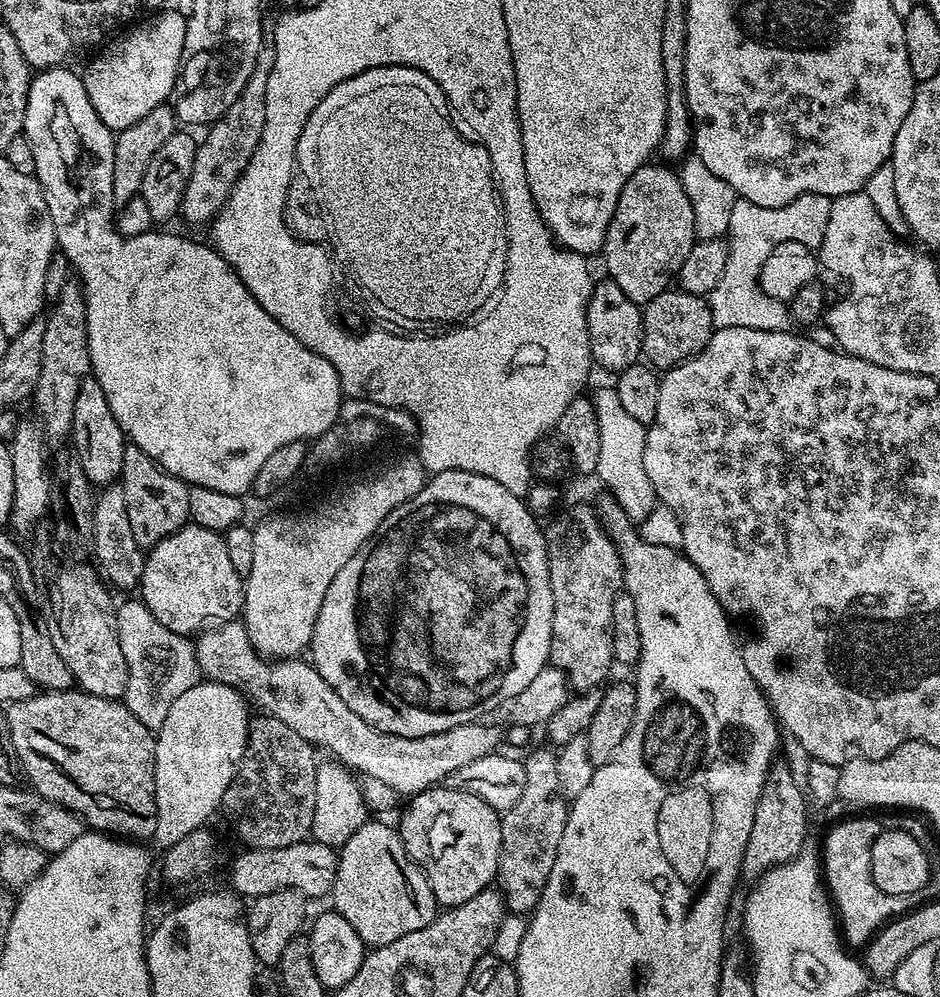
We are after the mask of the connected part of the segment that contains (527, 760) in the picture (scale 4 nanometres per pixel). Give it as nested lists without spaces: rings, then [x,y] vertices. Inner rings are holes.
[[[533,747],[527,753],[529,756],[523,757],[525,786],[522,788],[522,798],[518,798],[518,802],[514,802],[514,806],[510,806],[510,810],[503,813],[500,818],[502,850],[500,851],[500,865],[496,871],[495,883],[498,885],[498,891],[504,896],[505,909],[512,914],[535,912],[538,902],[542,898],[542,890],[546,890],[550,870],[554,870],[554,858],[558,858],[558,842],[562,842],[562,830],[566,830],[566,822],[568,821],[570,804],[564,791],[558,786],[556,752],[551,747],[543,747]]]

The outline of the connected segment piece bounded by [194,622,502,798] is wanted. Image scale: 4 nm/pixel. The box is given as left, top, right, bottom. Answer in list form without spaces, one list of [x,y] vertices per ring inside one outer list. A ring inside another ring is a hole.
[[[224,622],[209,627],[195,637],[194,645],[199,671],[211,683],[225,684],[243,692],[255,707],[256,704],[260,707],[261,713],[278,718],[278,722],[286,722],[286,726],[290,726],[294,734],[306,738],[308,744],[333,752],[336,755],[333,757],[338,758],[345,768],[361,777],[386,782],[386,786],[398,790],[404,798],[443,785],[454,770],[470,766],[470,762],[497,751],[502,744],[501,729],[484,724],[488,722],[454,726],[445,732],[418,738],[380,732],[370,726],[366,718],[358,718],[358,714],[338,698],[334,686],[330,686],[330,682],[326,682],[326,678],[322,678],[307,659],[262,658],[240,622]]]

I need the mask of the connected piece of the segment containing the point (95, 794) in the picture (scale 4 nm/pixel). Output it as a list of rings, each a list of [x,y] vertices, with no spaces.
[[[47,690],[37,691],[36,695],[26,698],[22,702],[14,702],[7,705],[6,723],[8,726],[8,737],[12,743],[12,751],[16,753],[19,767],[28,775],[27,783],[31,791],[37,796],[46,798],[55,804],[61,804],[63,808],[69,808],[76,813],[89,829],[99,830],[105,834],[123,834],[128,838],[151,837],[156,830],[156,797],[158,795],[158,781],[154,770],[154,758],[156,757],[156,738],[154,732],[142,724],[130,712],[127,706],[120,700],[107,700],[98,698],[89,692],[69,690],[67,692],[49,692]]]

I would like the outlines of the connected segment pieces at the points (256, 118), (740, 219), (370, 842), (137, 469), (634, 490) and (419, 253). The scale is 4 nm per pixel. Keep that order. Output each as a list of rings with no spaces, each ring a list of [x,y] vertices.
[[[275,43],[261,44],[254,74],[250,74],[250,82],[246,82],[246,86],[242,86],[242,94],[234,98],[234,106],[230,106],[230,110],[226,110],[222,118],[215,120],[205,131],[208,133],[205,134],[204,140],[202,136],[197,143],[190,182],[186,182],[186,194],[179,211],[179,215],[184,216],[186,223],[211,225],[224,208],[224,203],[230,198],[250,158],[254,158],[254,150],[258,150],[258,142],[266,126],[266,82],[270,78],[275,57]]]
[[[813,192],[794,198],[794,202],[786,202],[786,206],[754,206],[754,202],[749,200],[736,199],[726,233],[728,257],[738,262],[738,270],[746,270],[746,278],[754,278],[754,284],[760,284],[762,262],[770,258],[770,250],[774,250],[774,246],[793,240],[802,242],[802,246],[807,248],[819,249],[832,201],[831,196]]]
[[[366,822],[345,844],[339,845],[336,857],[336,877],[330,893],[331,907],[354,930],[358,930],[358,938],[369,949],[381,948],[390,942],[398,942],[405,934],[414,934],[414,930],[422,930],[430,926],[430,922],[438,914],[438,905],[434,898],[434,890],[426,878],[426,874],[408,857],[399,831],[388,824],[372,824]]]
[[[131,442],[124,445],[120,475],[131,532],[134,533],[134,539],[140,548],[151,550],[158,542],[162,542],[162,538],[174,534],[189,523],[189,485],[176,476],[171,476],[166,469],[159,468],[150,458],[150,454],[138,450],[138,446]]]
[[[615,387],[598,389],[596,396],[594,395],[594,403],[598,414],[598,434],[602,434],[602,454],[598,454],[595,475],[600,476],[601,482],[608,487],[605,489],[620,503],[622,510],[626,510],[633,522],[642,521],[658,503],[654,486],[650,486],[650,478],[646,478],[646,426],[630,418],[630,414],[622,410],[622,401],[618,399]]]
[[[389,66],[371,68],[330,90],[318,106],[314,106],[314,114],[308,116],[308,132],[304,132],[304,140],[300,140],[300,164],[308,168],[308,176],[320,184],[320,196],[324,196],[324,204],[328,204],[328,212],[332,212],[332,236],[336,236],[336,252],[352,264],[352,272],[364,280],[364,288],[388,308],[388,312],[396,312],[396,316],[412,316],[412,320],[452,320],[452,316],[464,316],[464,312],[472,312],[492,288],[496,288],[496,280],[500,280],[500,268],[504,268],[504,224],[500,224],[500,208],[496,208],[496,196],[492,196],[492,180],[488,180],[488,156],[480,152],[480,148],[472,148],[472,144],[464,144],[452,128],[448,128],[448,120],[452,110],[442,90],[425,72],[417,68]]]

